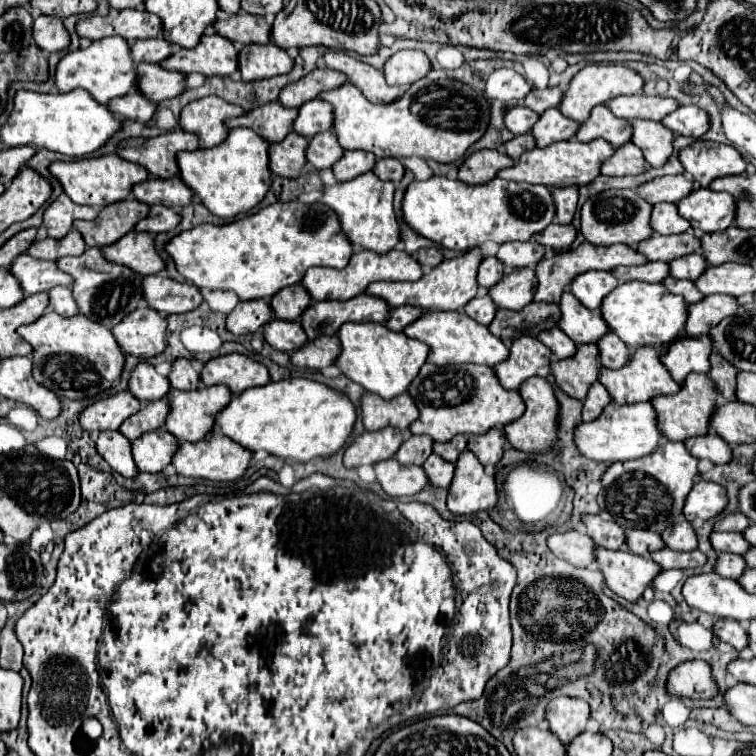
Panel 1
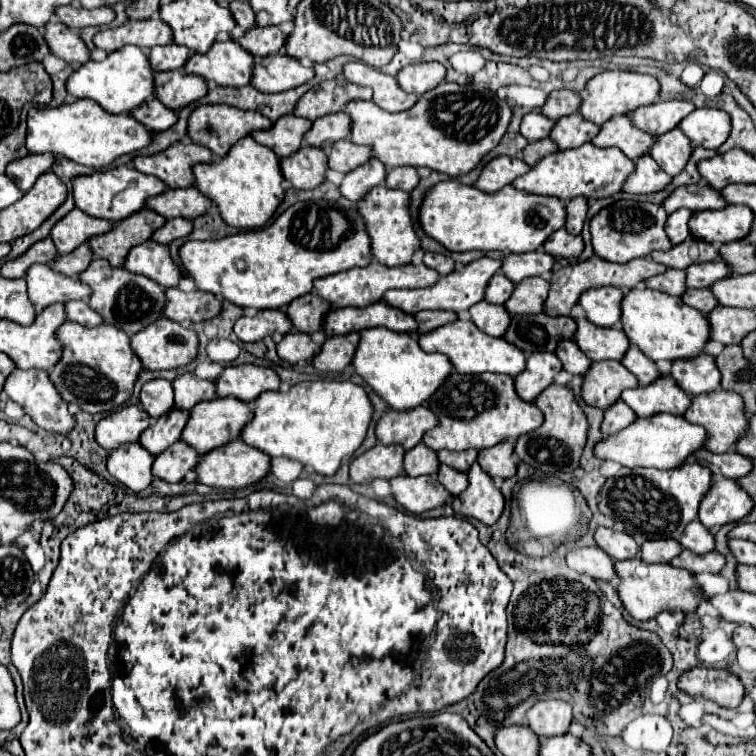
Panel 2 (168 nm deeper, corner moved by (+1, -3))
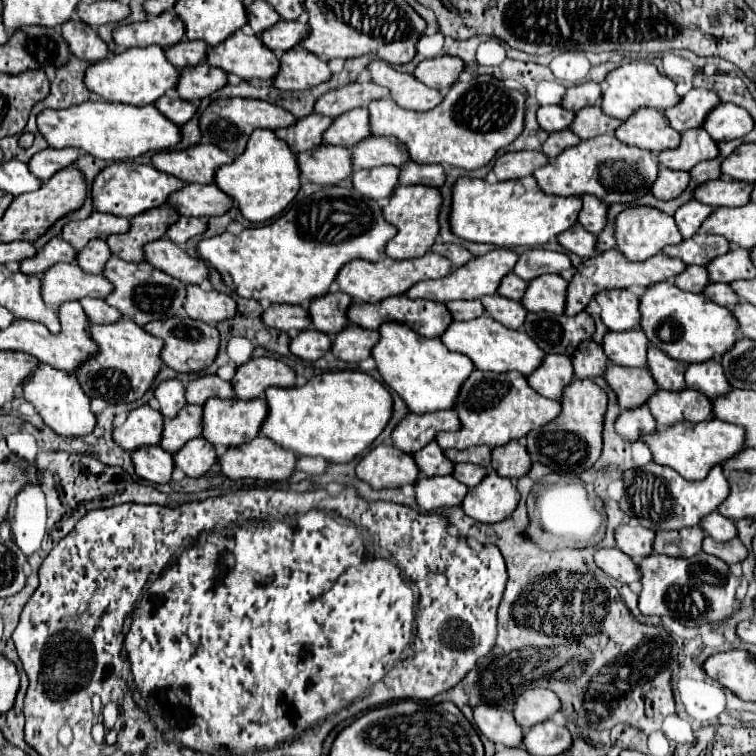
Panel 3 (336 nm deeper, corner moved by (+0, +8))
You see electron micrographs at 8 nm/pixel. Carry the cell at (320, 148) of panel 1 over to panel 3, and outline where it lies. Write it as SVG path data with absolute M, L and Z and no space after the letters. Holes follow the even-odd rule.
M370 137L370 141L354 145L352 155L356 169L372 169L378 165L402 167L412 161L408 149L396 137Z

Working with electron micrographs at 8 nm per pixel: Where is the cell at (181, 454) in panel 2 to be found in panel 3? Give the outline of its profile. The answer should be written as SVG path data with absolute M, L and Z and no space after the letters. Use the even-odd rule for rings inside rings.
M198 437L188 441L182 453L174 455L174 461L176 467L182 469L188 477L202 477L212 469L212 465L218 463L218 453L212 443L208 443L204 437Z

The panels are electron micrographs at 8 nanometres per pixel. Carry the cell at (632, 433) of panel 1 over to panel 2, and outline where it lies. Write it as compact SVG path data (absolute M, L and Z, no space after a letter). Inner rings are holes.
M653 414L653 416L645 416L645 418L635 418L635 422L631 422L627 428L605 436L603 440L599 440L593 448L593 454L597 458L609 458L619 462L621 466L627 468L637 468L637 466L649 466L649 468L659 468L659 470L669 470L669 468L677 468L683 462L689 460L689 456L703 448L705 442L705 430L701 426L695 426L691 422L687 422L681 416L673 416L673 414Z

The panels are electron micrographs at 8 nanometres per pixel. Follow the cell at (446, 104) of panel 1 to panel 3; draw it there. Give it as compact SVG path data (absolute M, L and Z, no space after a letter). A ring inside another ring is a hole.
M476 75L470 83L454 83L438 109L418 113L402 109L392 99L382 99L372 101L368 111L372 133L402 141L416 163L446 163L472 171L488 165L500 149L508 147L524 131L526 97L506 89L492 75Z

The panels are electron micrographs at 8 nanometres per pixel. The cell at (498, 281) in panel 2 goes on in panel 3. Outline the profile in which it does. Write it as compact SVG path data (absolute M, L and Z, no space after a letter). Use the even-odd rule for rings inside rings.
M510 273L510 277L502 279L502 285L498 287L498 295L512 299L512 301L522 301L526 289L528 289L528 283L522 281L520 277L516 277L514 273Z

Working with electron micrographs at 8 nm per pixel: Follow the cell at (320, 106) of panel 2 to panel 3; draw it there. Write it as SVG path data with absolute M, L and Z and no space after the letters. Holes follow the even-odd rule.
M350 83L334 93L326 93L326 97L320 97L316 113L336 119L356 107L366 107L374 99L386 99L388 95L390 91L376 83Z

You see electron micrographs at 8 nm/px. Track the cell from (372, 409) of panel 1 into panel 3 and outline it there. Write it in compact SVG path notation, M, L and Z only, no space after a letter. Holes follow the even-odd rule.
M448 409L448 411L438 411L438 413L424 413L424 415L414 415L410 413L394 431L392 431L392 441L398 449L402 449L408 455L414 455L420 451L424 445L436 439L440 431L458 431L460 419L458 413Z

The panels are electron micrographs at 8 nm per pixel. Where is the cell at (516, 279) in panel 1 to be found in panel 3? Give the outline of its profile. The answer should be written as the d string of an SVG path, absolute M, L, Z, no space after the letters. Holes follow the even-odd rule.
M542 275L528 283L522 305L534 313L550 311L562 315L566 307L566 289L568 281L564 281L560 275Z

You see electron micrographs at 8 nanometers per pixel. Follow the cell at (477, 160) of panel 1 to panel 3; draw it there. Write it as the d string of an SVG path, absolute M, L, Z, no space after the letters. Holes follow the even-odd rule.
M514 151L496 159L494 173L500 181L520 179L532 175L534 169L540 169L548 163L550 159L542 151Z

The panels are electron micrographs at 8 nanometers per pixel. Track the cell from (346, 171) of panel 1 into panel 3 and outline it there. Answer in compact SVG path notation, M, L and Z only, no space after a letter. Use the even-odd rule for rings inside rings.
M382 165L374 169L354 171L352 183L354 189L360 191L364 197L374 197L378 201L378 199L388 199L394 193L394 189L398 187L398 175L400 175L398 167Z

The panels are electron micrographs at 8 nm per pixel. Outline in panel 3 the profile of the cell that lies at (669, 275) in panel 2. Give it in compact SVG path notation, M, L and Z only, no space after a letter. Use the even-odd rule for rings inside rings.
M690 265L690 267L686 269L686 273L680 273L678 277L674 277L674 285L680 287L680 289L684 289L684 291L702 293L702 291L710 285L708 269L706 269L706 267Z

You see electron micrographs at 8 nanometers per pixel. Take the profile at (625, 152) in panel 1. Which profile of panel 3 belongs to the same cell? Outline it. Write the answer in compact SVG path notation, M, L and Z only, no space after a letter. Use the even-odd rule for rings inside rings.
M662 169L658 173L658 181L654 183L654 197L660 201L670 201L680 197L690 183L690 173L684 171L672 171L672 169Z

